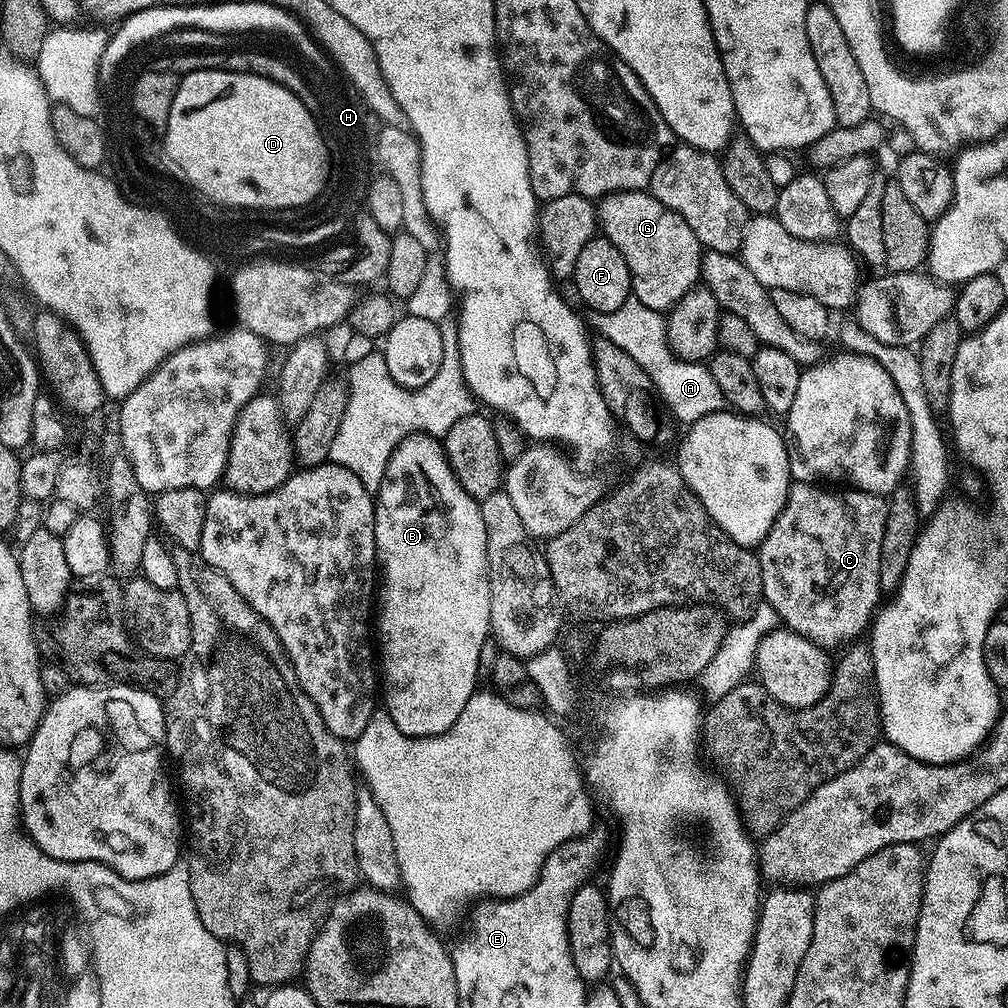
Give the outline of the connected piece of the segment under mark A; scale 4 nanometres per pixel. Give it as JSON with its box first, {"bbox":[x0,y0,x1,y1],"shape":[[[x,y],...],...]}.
{"bbox":[594,298,725,426],"shape":[[[630,298],[622,302],[618,310],[595,313],[594,319],[603,339],[614,342],[618,350],[626,350],[626,354],[630,354],[630,358],[634,358],[634,362],[638,362],[646,374],[650,374],[650,382],[654,382],[656,395],[660,397],[663,407],[670,416],[672,411],[673,418],[681,420],[681,425],[687,426],[698,422],[698,418],[725,411],[722,390],[718,390],[718,382],[714,382],[707,363],[683,360],[668,345],[668,322],[661,313]]]}

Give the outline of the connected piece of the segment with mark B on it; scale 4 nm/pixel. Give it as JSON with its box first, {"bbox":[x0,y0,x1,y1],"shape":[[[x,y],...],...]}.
{"bbox":[374,434,490,736],"shape":[[[417,434],[408,436],[397,446],[390,462],[386,466],[386,474],[382,478],[382,486],[376,500],[376,521],[374,522],[374,538],[376,539],[376,562],[378,576],[382,583],[378,588],[378,611],[374,616],[374,628],[380,631],[380,648],[378,644],[378,660],[382,665],[382,708],[388,717],[407,736],[434,736],[450,730],[458,716],[465,709],[472,694],[477,691],[476,680],[480,676],[478,658],[482,654],[482,646],[490,639],[490,582],[488,581],[488,563],[486,562],[486,526],[482,522],[480,501],[475,500],[458,482],[454,470],[444,457],[444,445],[437,437]]]}

